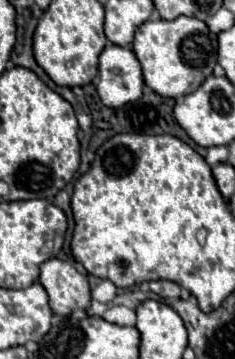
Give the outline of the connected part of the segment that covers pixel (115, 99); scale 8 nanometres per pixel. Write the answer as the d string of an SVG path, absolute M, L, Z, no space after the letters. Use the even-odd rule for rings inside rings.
M108 44L100 54L98 96L108 108L122 108L142 96L142 70L130 48Z

